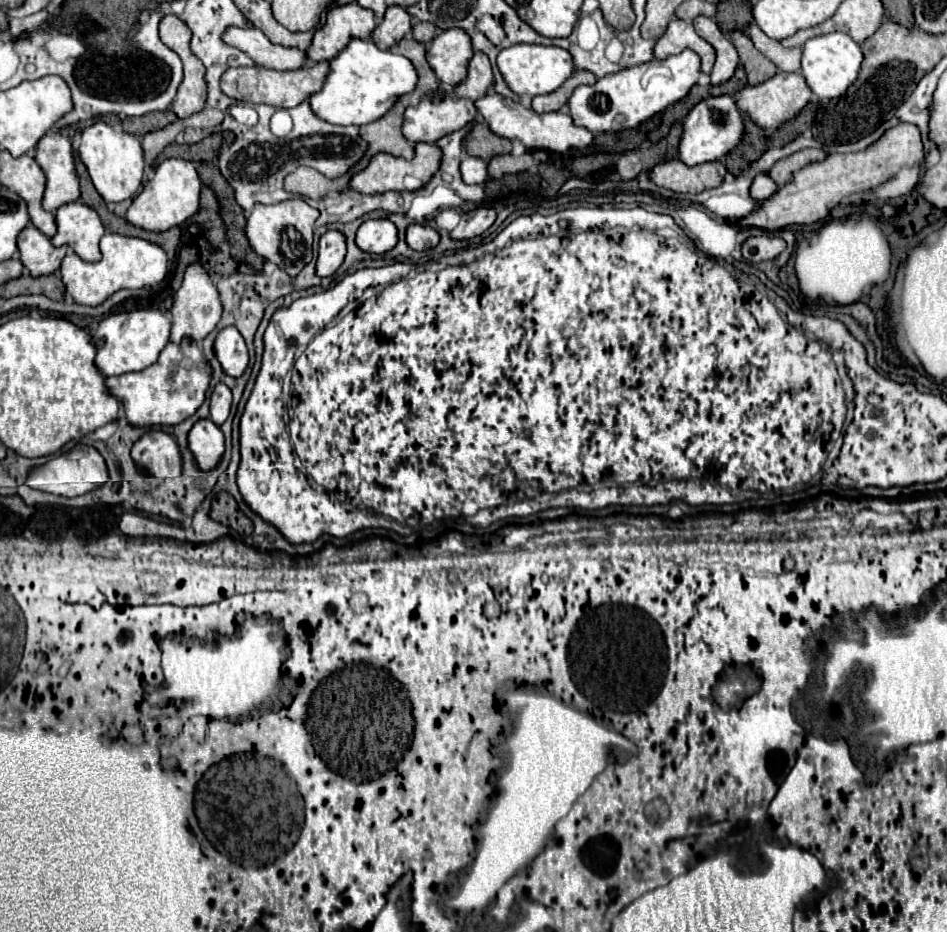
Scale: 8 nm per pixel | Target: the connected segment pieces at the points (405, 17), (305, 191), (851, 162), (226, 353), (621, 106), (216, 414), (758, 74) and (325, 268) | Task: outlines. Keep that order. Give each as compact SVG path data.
M388 7L382 23L372 31L372 41L380 49L390 49L412 31L412 17L404 7Z
M298 167L296 171L284 177L284 189L296 195L302 195L302 197L322 199L330 191L346 189L346 181L342 181L342 177L328 179L312 167Z
M898 123L896 127L888 129L878 141L868 145L864 151L856 153L828 153L826 159L808 163L800 171L792 175L792 179L778 187L778 191L760 201L758 209L750 215L736 221L740 229L744 227L758 227L764 231L778 231L786 225L802 225L802 223L814 223L830 213L842 199L868 191L890 177L894 177L902 167L912 167L924 157L922 151L922 139L920 131L912 123Z
M226 327L216 337L216 357L222 363L222 369L226 375L240 377L248 367L248 347L244 343L244 337L236 327Z
M682 51L678 55L670 55L664 61L654 59L618 73L610 73L598 79L594 85L576 87L568 99L568 111L574 119L574 125L578 127L586 127L592 133L617 133L622 129L638 127L654 113L664 111L668 105L680 101L684 95L688 95L690 87L698 83L698 77L700 57L694 51Z
M218 383L212 391L212 399L210 399L210 419L216 425L222 425L228 415L230 415L230 405L232 405L232 391L230 387L226 387L224 383Z
M732 31L730 39L740 55L744 69L746 69L748 85L758 85L758 83L770 79L778 71L776 65L770 59L766 59L742 31Z
M326 231L320 237L316 273L320 277L332 275L342 265L344 257L346 257L346 235L340 231Z

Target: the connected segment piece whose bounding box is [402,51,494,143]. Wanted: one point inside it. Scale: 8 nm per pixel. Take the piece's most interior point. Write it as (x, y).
(439, 113)

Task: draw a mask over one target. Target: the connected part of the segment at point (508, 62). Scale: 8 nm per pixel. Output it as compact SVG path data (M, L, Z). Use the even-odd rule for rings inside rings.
M520 43L512 45L508 49L502 49L496 65L504 77L504 81L508 83L508 87L516 93L516 95L544 95L544 93L552 93L556 91L572 73L572 57L568 55L568 51L560 49L560 47L544 47L544 45Z

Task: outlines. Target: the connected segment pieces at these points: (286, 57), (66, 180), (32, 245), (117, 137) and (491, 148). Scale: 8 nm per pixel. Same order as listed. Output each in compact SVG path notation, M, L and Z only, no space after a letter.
M248 25L248 27L228 27L224 31L222 39L230 47L236 47L236 49L244 51L256 65L266 67L266 69L276 69L276 71L300 69L306 63L306 55L302 51L270 43L268 37L252 25Z
M60 133L44 135L36 145L36 161L46 175L42 207L56 211L64 203L80 199L72 142Z
M28 225L18 235L18 251L22 265L32 277L42 277L58 271L68 247L54 247L50 239L40 233L34 225Z
M98 121L82 131L80 143L80 159L88 169L88 175L106 203L118 203L136 193L142 183L142 169L144 169L144 155L140 141L124 131L116 131L110 125Z
M476 123L472 127L472 131L468 133L468 137L466 137L464 149L472 157L480 157L484 161L490 161L494 155L510 153L512 145L510 145L508 139L498 137L492 131L488 131L486 123Z

